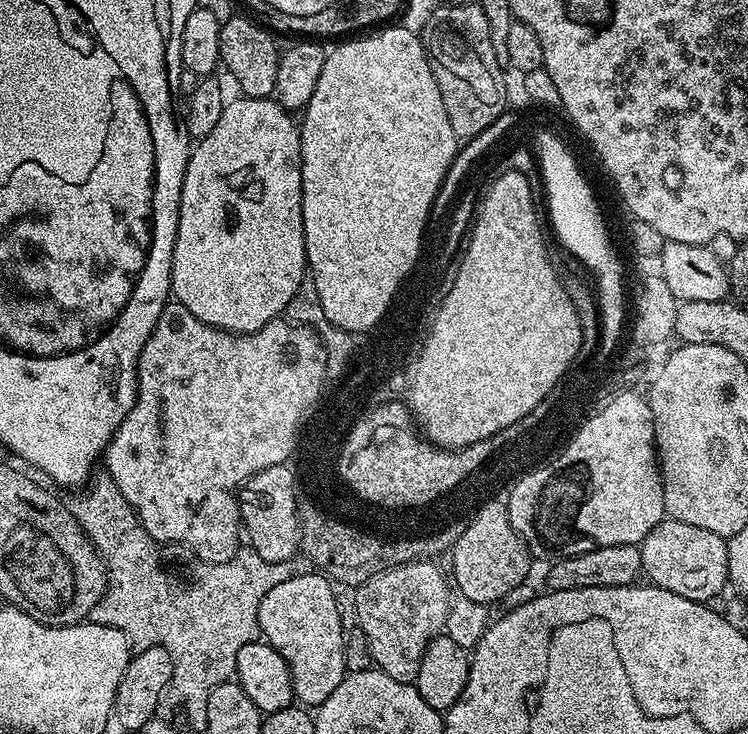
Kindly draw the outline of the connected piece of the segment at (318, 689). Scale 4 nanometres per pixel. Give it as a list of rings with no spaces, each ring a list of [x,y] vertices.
[[[301,571],[291,582],[278,582],[266,598],[258,606],[258,626],[260,635],[286,662],[292,679],[293,697],[301,705],[319,706],[338,690],[343,682],[346,669],[344,666],[344,641],[346,639],[346,628],[340,625],[340,608],[336,605],[336,596],[332,593],[333,581],[318,572]]]

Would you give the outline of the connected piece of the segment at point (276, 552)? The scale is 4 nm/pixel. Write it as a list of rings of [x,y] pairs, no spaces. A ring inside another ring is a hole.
[[[287,463],[270,466],[258,474],[254,474],[238,489],[240,501],[240,523],[247,543],[254,542],[260,555],[268,560],[280,560],[288,556],[295,544],[295,498],[293,497],[292,479],[297,475],[293,469],[288,469]]]

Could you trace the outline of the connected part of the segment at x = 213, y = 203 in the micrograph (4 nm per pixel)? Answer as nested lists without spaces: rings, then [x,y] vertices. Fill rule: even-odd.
[[[248,96],[239,99],[229,99],[225,103],[222,118],[218,118],[214,130],[210,130],[210,134],[199,137],[195,141],[188,157],[186,174],[182,182],[178,234],[172,259],[171,295],[175,303],[186,306],[186,310],[190,310],[190,314],[194,314],[194,318],[198,318],[203,324],[220,328],[224,332],[242,333],[257,332],[271,320],[283,317],[286,306],[290,306],[290,298],[294,298],[298,286],[306,278],[308,259],[302,230],[302,170],[300,169],[300,129],[297,121],[282,105],[277,104],[275,99]]]

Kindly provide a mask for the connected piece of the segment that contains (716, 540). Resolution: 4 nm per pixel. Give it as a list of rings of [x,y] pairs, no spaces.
[[[664,519],[646,534],[646,538],[638,545],[642,558],[642,572],[656,587],[670,590],[670,594],[682,594],[682,598],[712,602],[728,584],[728,546],[725,537],[710,534],[710,530],[702,530],[698,526],[690,526],[686,522]]]

